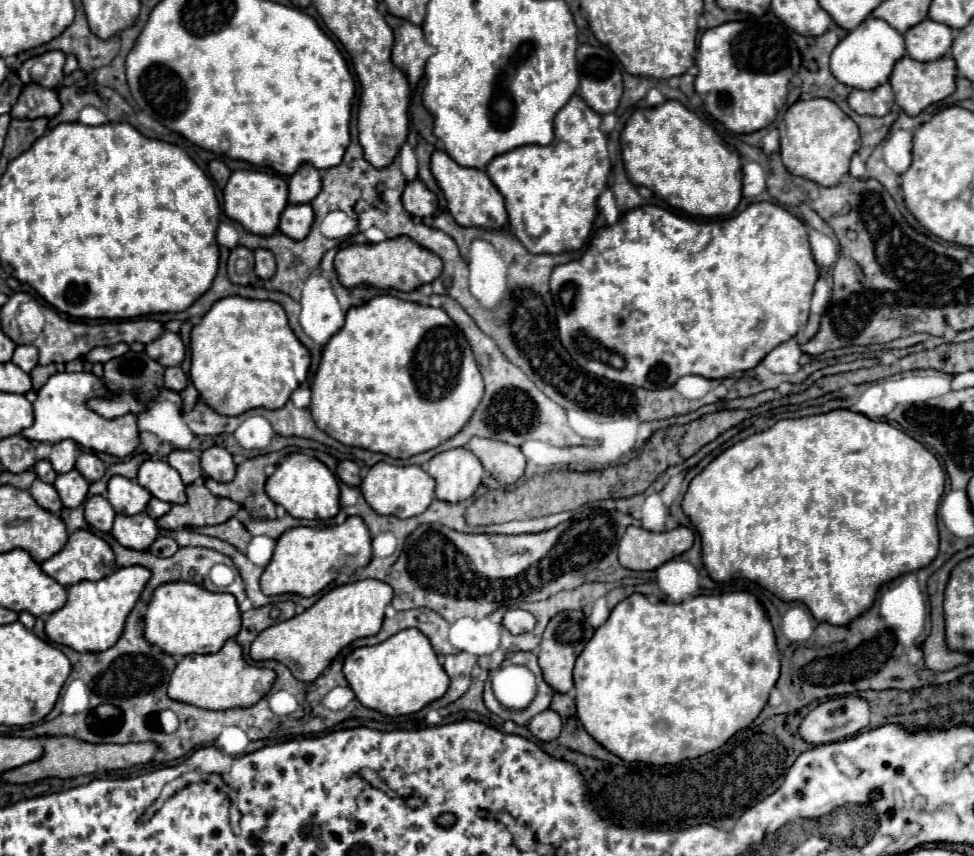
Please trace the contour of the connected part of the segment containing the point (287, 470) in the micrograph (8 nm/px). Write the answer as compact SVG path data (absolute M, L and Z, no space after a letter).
M292 453L276 467L276 473L266 481L266 493L298 519L332 519L340 511L340 487L334 473L322 461L304 453Z

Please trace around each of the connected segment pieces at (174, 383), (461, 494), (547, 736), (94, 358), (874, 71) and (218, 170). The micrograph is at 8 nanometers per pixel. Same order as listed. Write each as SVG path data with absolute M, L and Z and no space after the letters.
M168 367L164 373L164 387L172 389L172 391L184 391L188 385L188 377L184 375L184 371L180 367Z
M464 447L434 455L426 471L436 479L436 497L446 503L470 499L486 475L478 457Z
M546 709L542 713L538 713L530 725L528 725L530 733L534 737L538 737L540 741L552 741L560 735L560 729L562 729L562 719L558 717L558 713L554 713L552 709Z
M116 343L110 347L94 347L84 359L90 363L108 363L110 359L122 357L128 353L128 345L126 343Z
M868 17L856 29L852 29L832 51L830 55L830 71L832 75L854 89L876 89L878 85L886 83L890 71L898 59L906 55L902 35L892 29L886 21Z
M216 159L216 161L210 161L208 171L210 171L212 179L218 183L218 187L224 187L226 181L230 179L230 169L228 169L222 161L218 161L218 159Z

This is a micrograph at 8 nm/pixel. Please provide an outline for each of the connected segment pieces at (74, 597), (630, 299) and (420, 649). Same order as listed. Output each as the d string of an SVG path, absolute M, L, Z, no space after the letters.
M140 565L122 567L100 581L80 581L68 587L66 605L46 619L46 637L52 643L72 647L78 653L98 653L110 649L122 635L124 623L136 605L150 571Z
M766 201L752 203L742 213L720 219L720 221L696 221L696 219L674 215L668 209L662 209L656 205L644 205L644 207L624 213L618 219L618 223L614 223L612 227L598 229L590 247L580 259L570 261L566 265L558 265L550 277L550 291L552 291L556 313L558 313L560 341L582 369L598 377L624 383L624 385L636 385L644 389L666 389L684 375L700 375L706 379L726 379L732 373L748 371L756 367L774 347L792 339L798 333L798 329L806 325L808 311L810 311L810 297L812 297L812 289L818 277L820 277L820 271L812 257L806 225L798 217L782 209L780 205L766 203Z
M404 629L394 637L378 643L374 647L354 649L344 659L344 677L356 699L374 711L390 717L412 715L426 705L438 701L448 691L450 679L428 641L428 637L418 629Z

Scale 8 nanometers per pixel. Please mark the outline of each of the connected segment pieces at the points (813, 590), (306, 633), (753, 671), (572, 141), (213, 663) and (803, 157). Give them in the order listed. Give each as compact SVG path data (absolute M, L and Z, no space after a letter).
M836 409L824 415L810 415L800 419L782 419L768 431L756 433L730 449L722 451L702 473L698 473L684 495L682 509L690 517L692 525L702 539L702 561L708 575L714 581L732 581L748 579L768 589L782 601L800 601L804 603L816 621L830 625L848 625L862 613L866 613L876 599L878 589L906 573L914 573L930 565L938 553L938 527L936 527L936 507L944 493L944 471L938 459L916 439L904 431L892 427L886 421L872 421L860 413L848 409Z
M364 579L350 585L340 585L324 593L310 609L294 615L288 621L276 623L264 629L250 647L252 661L280 661L290 669L290 673L304 683L312 683L322 671L332 663L342 647L350 645L354 639L376 635L382 627L384 609L392 599L392 589L388 583L378 579Z
M734 591L720 595L698 595L684 603L650 603L644 595L634 593L612 609L608 621L596 629L586 649L578 655L574 667L574 699L578 705L578 719L582 721L588 735L616 757L624 761L640 761L650 765L676 765L684 759L696 759L708 751L722 747L736 731L746 729L764 709L768 695L778 681L778 675L780 675L780 655L776 649L774 629L766 611L752 593Z
M574 95L556 115L554 129L556 137L550 145L524 145L512 149L510 153L494 157L488 163L486 173L498 191L504 195L506 209L508 209L508 225L512 235L536 255L550 253L558 255L564 251L578 251L582 249L584 241L592 231L592 223L598 215L598 197L608 189L608 177L612 171L610 157L608 157L608 137L600 129L602 117L590 109L580 95Z
M228 639L218 653L212 655L186 655L174 669L168 683L168 697L208 711L248 709L256 705L272 687L274 671L252 667L244 661L242 649L236 639Z
M808 99L808 101L796 101L796 103L794 103L794 105L790 105L790 107L788 107L788 111L786 111L786 115L783 114L783 123L780 123L783 126L779 126L781 127L786 127L786 135L788 135L788 138L780 138L780 156L782 159L782 163L784 163L784 167L786 167L786 169L788 169L788 171L790 171L790 173L792 173L792 175L798 175L798 177L804 177L804 179L810 179L810 181L814 181L814 183L818 183L818 185L824 185L824 187L832 187L832 185L836 185L836 183L838 183L838 181L840 181L840 179L842 179L842 177L844 177L844 175L846 175L846 173L848 173L848 163L850 163L850 157L852 157L852 155L854 155L854 153L856 153L856 151L858 151L858 147L860 147L860 133L858 133L858 125L854 125L854 121L852 121L852 119L850 119L850 117L848 117L848 115L846 115L846 113L844 113L844 111L842 111L842 109L840 109L840 107L838 107L838 105L836 105L836 103L834 103L834 101L830 101L830 99Z

